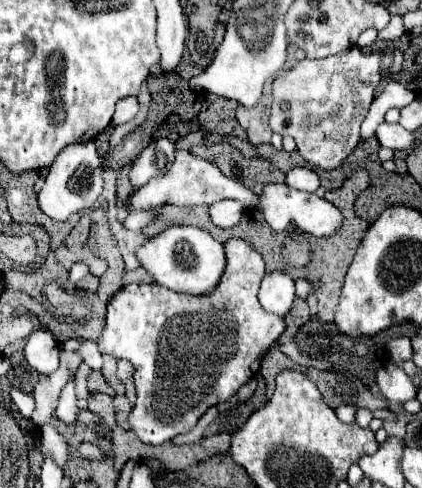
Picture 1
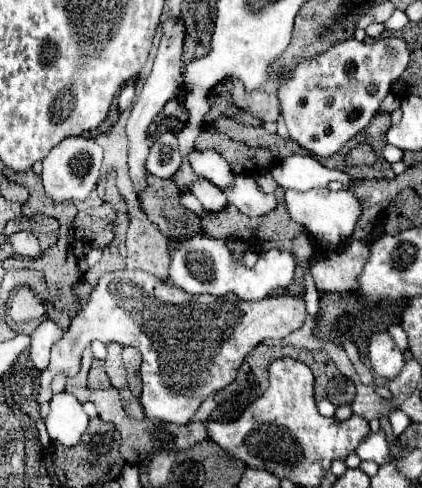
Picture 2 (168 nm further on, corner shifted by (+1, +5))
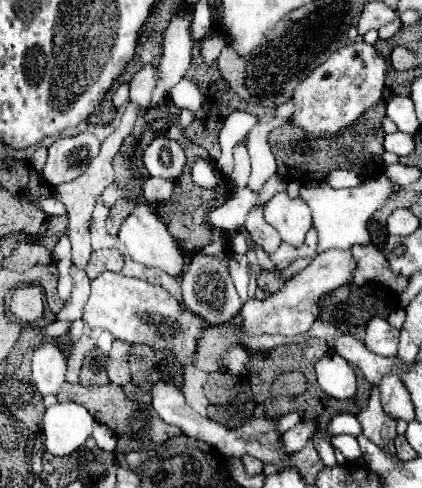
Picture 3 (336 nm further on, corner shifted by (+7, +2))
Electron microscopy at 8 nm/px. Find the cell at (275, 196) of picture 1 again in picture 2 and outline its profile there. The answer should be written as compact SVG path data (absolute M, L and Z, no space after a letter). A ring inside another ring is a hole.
M314 188L308 192L286 190L284 202L290 220L306 228L322 248L336 248L338 244L346 242L360 216L360 202L348 190L340 190L340 192L330 192L328 188Z

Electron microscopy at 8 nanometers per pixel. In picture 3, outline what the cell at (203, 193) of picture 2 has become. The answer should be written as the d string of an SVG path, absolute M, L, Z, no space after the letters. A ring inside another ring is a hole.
M148 179L144 183L144 197L150 201L150 203L162 203L166 199L170 199L174 191L174 183L168 181L168 179Z

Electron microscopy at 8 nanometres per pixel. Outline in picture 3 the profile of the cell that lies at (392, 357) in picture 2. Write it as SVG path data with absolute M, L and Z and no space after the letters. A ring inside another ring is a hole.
M374 317L366 327L364 343L376 355L390 357L390 355L396 355L396 351L398 351L398 339L400 339L398 329L394 329L386 319Z

